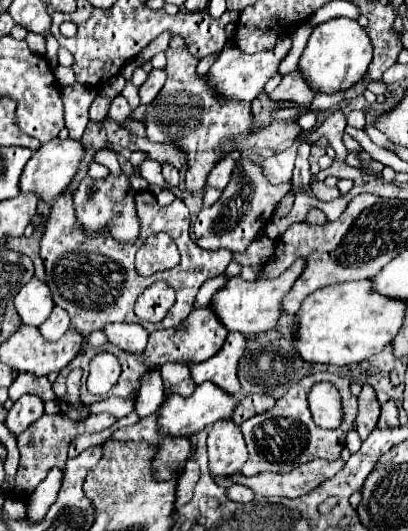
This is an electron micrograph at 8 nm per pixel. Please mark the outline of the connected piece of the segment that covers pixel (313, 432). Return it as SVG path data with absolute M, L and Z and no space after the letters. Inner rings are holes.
M315 372L315 374L305 376L295 386L291 386L287 390L287 394L281 396L271 410L257 414L257 416L253 416L241 424L241 432L245 438L247 450L249 450L249 460L241 468L241 474L243 476L255 476L261 472L285 474L285 472L291 472L293 468L297 468L299 464L305 464L305 462L315 460L315 458L337 460L341 456L341 450L345 448L345 436L353 428L355 416L357 416L357 398L349 390L349 378L343 378L343 376L337 376L331 372ZM321 380L335 384L343 396L345 418L337 430L317 428L313 418L311 418L309 406L307 406L307 392L311 390L311 386L315 382L321 382Z

